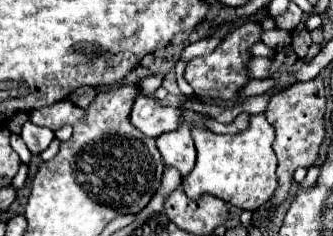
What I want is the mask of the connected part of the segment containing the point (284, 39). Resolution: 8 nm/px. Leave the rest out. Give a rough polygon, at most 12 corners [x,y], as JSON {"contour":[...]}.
{"contour":[[263,31],[261,40],[274,50],[290,45],[290,32]]}

